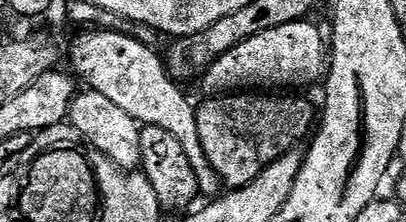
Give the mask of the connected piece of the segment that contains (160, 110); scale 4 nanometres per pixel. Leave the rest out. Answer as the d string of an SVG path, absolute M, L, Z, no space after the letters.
M104 29L81 30L84 32L73 41L72 48L69 51L67 48L66 59L72 62L71 70L75 78L85 88L114 101L139 125L166 129L166 133L171 133L181 143L182 149L186 149L186 157L190 157L190 165L199 185L198 193L206 199L217 198L221 194L222 184L210 161L206 161L206 149L202 149L202 137L198 137L196 107L184 96L180 88L183 86L169 73L161 52L159 55L154 48L147 47L132 35L100 30Z

